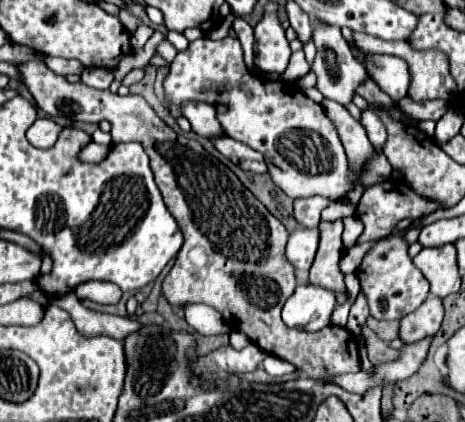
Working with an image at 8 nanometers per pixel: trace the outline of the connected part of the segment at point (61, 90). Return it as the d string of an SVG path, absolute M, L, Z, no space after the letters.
M29 61L19 65L19 71L23 73L23 81L27 89L31 91L37 105L51 117L57 117L55 121L61 123L69 121L81 121L81 123L99 123L101 119L107 119L111 123L111 143L127 143L127 141L139 141L145 147L145 153L151 159L151 169L155 175L155 183L163 195L163 201L169 209L169 213L175 217L181 233L183 233L183 247L177 253L175 265L169 271L169 275L163 281L163 293L169 299L171 305L183 305L183 303L205 303L217 309L225 323L233 331L245 333L255 345L259 345L263 351L277 355L297 367L297 371L305 377L335 377L343 373L357 373L361 371L359 361L359 341L353 333L349 333L343 327L329 325L317 333L307 333L299 329L291 329L281 319L283 303L289 295L293 295L297 287L295 269L285 257L285 245L289 231L287 227L269 213L269 209L239 181L239 177L223 165L219 159L209 155L199 141L179 137L163 119L157 117L157 113L151 109L151 105L141 95L119 95L111 93L109 89L91 89L81 83L69 83L63 75L53 73L43 61Z

